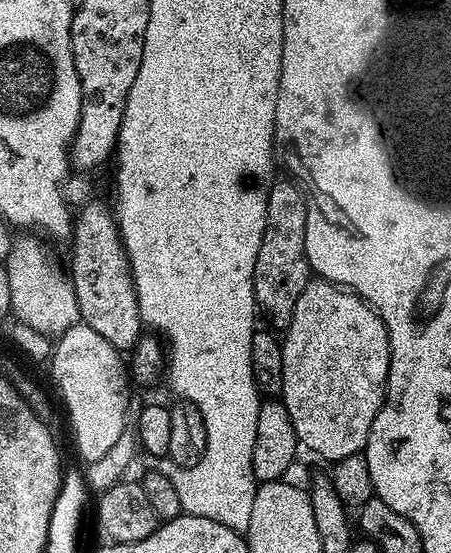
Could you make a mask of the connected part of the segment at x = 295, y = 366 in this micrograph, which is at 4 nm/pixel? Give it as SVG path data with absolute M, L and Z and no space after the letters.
M313 277L302 288L302 296L298 296L298 304L294 304L294 316L290 320L286 333L282 338L282 388L279 397L282 399L286 412L290 412L290 424L294 424L296 441L301 447L313 450L320 458L325 458L328 464L342 460L346 456L361 453L368 445L370 428L383 406L388 389L388 369L390 368L390 340L384 327L384 322L376 314L376 310L368 302L363 302L353 290L336 286L325 278Z

